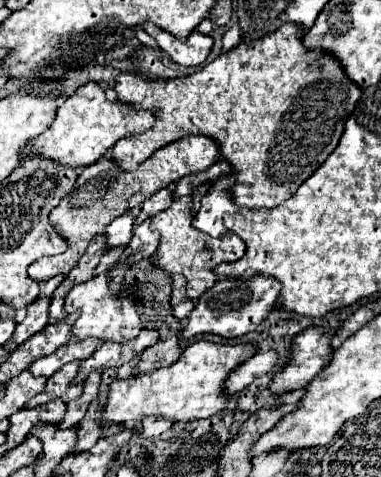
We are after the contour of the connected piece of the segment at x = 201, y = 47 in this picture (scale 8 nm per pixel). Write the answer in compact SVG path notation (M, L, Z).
M146 24L142 26L156 42L158 46L178 64L182 66L198 66L206 60L206 56L210 54L212 48L212 38L200 32L192 32L190 38L186 38L186 42L182 42L180 38L174 38L174 34L166 32L166 30L158 30L158 26L154 24Z

